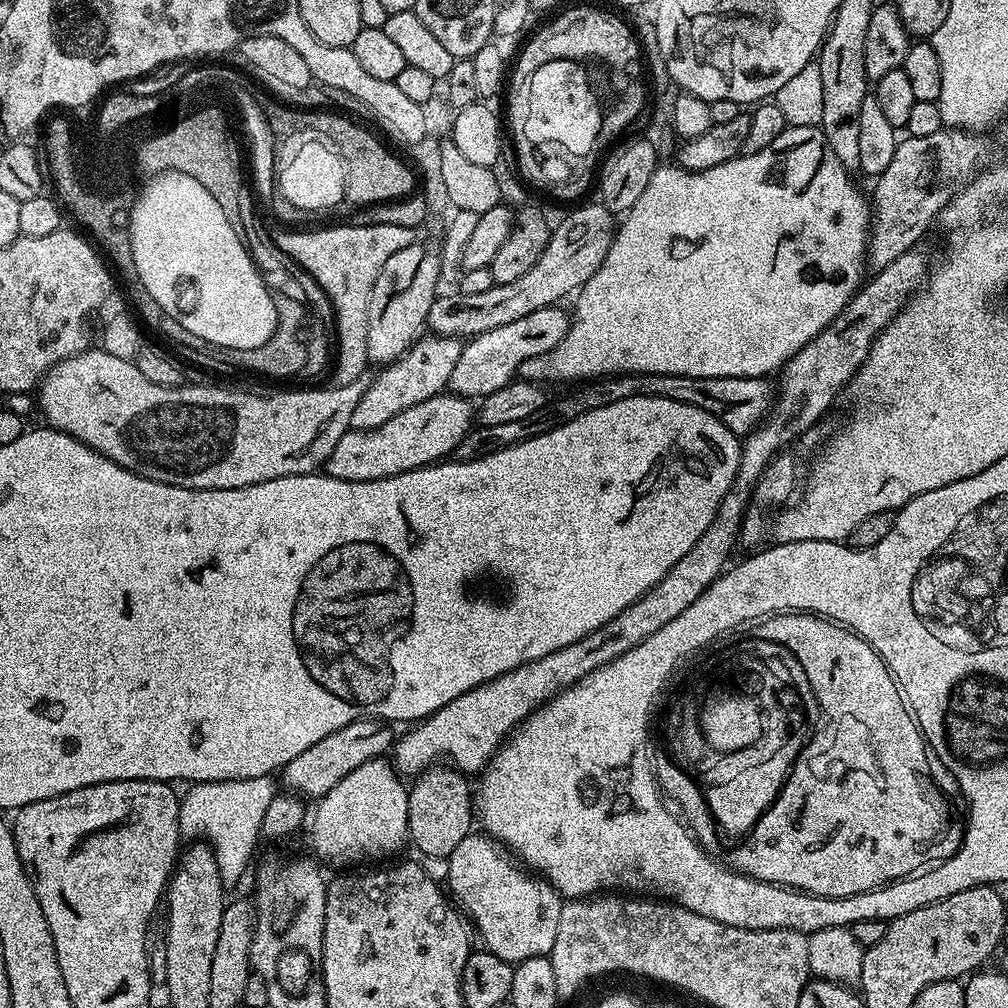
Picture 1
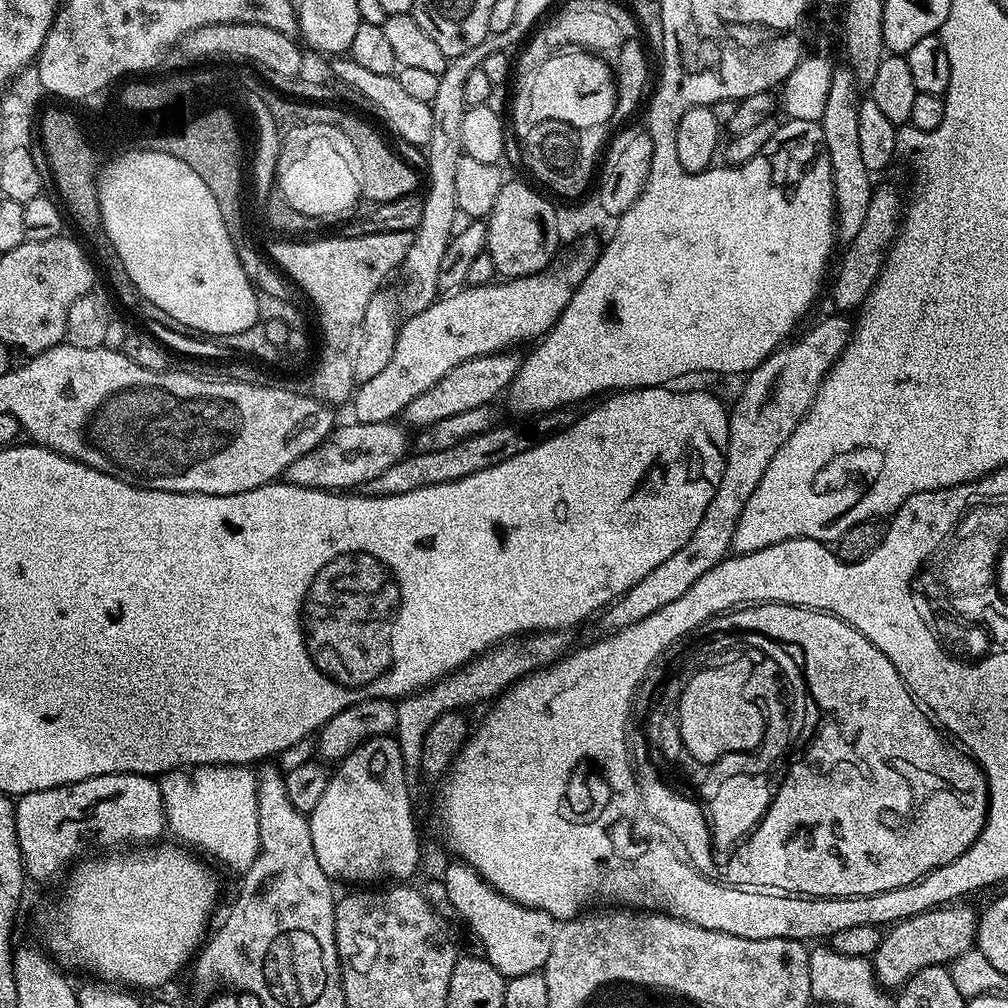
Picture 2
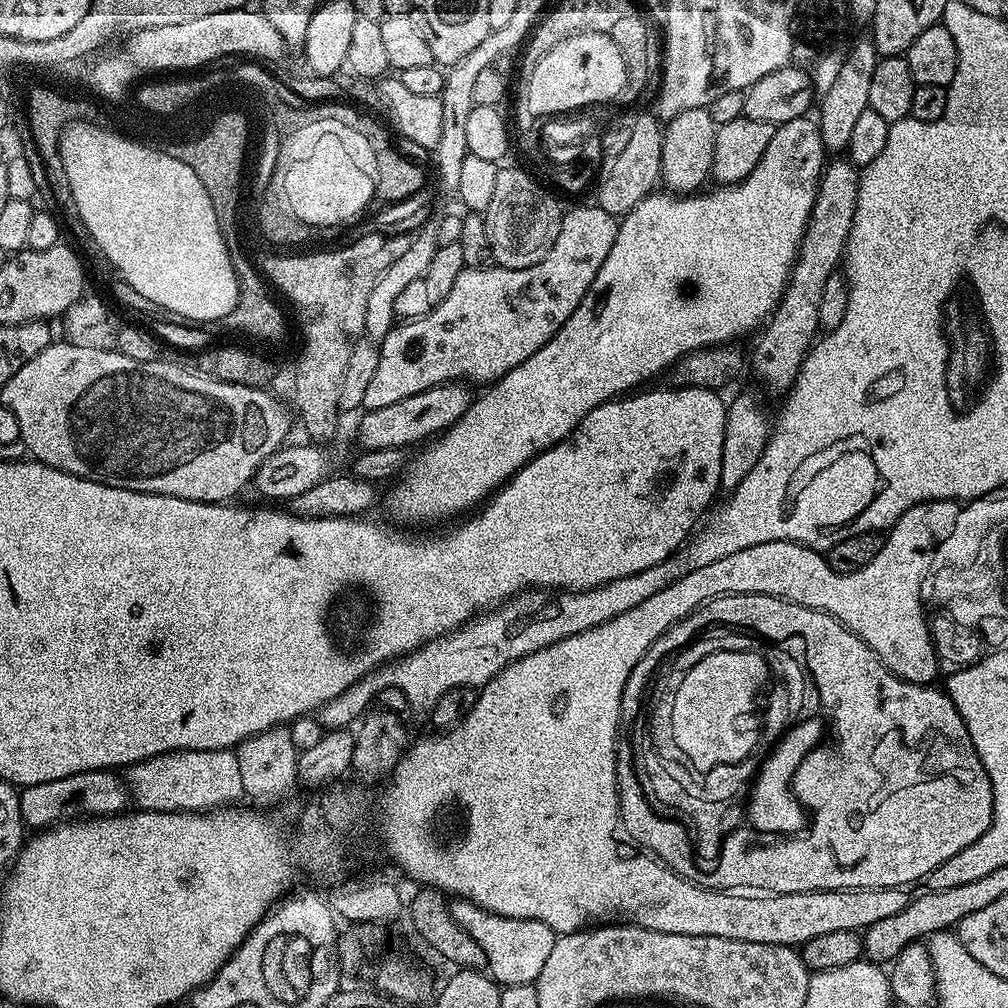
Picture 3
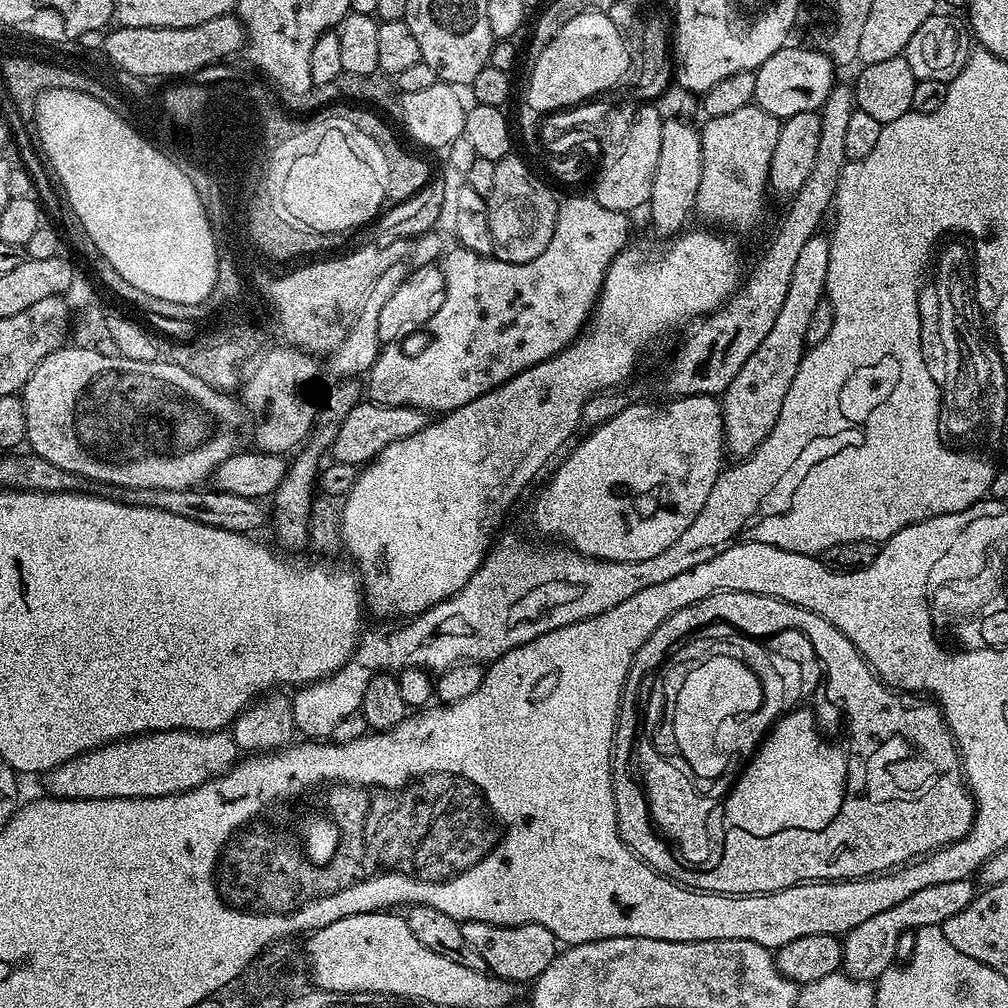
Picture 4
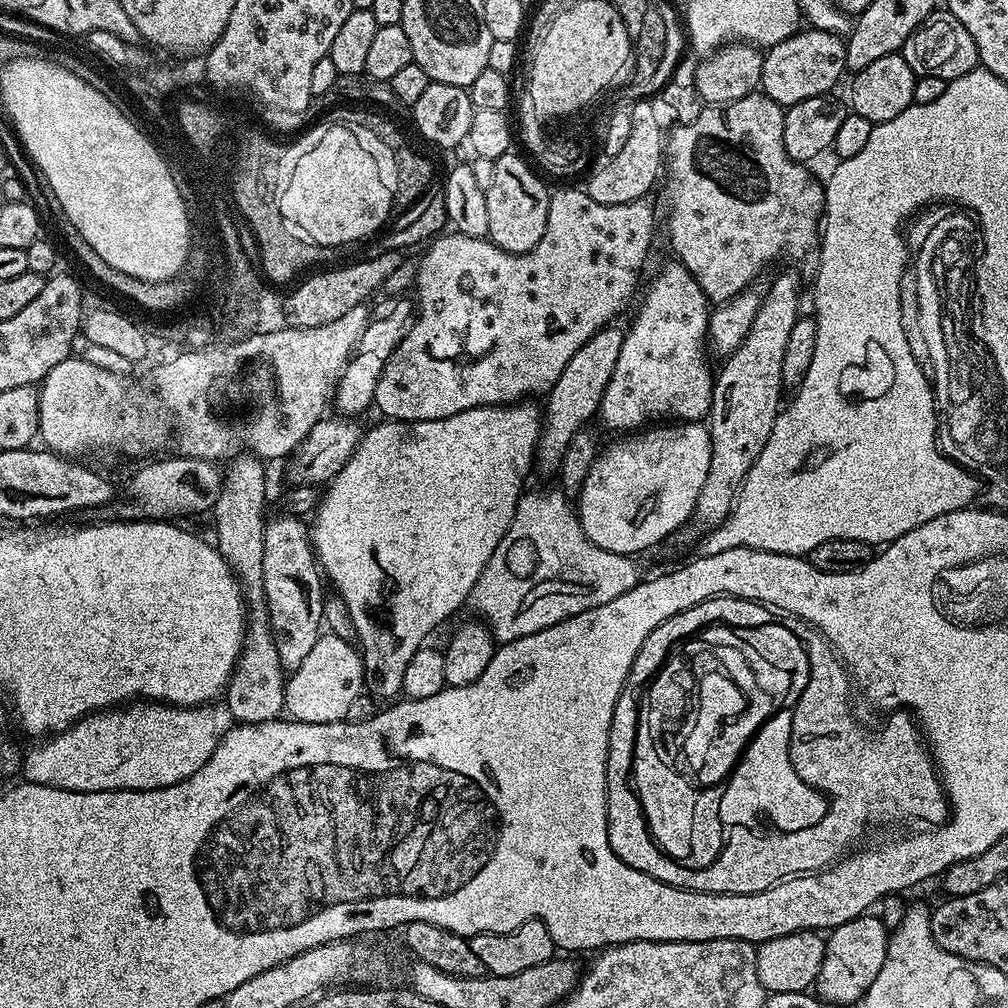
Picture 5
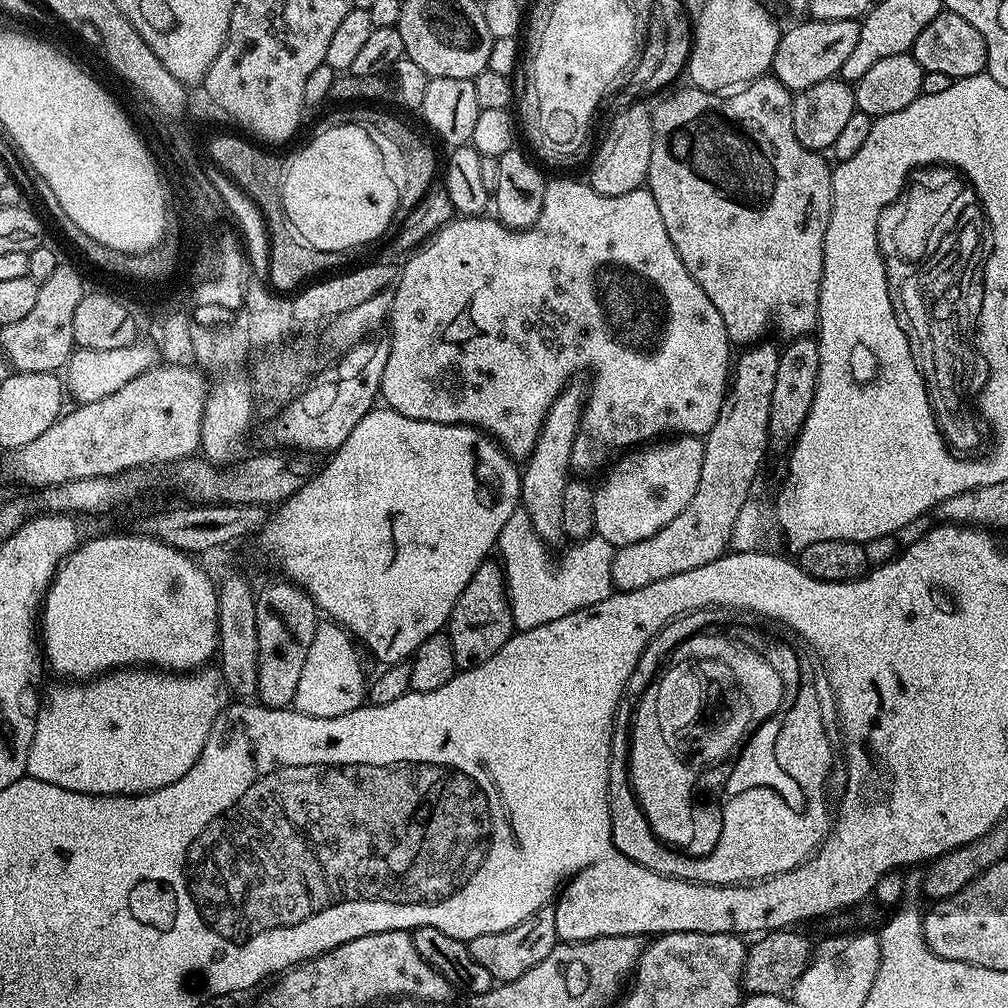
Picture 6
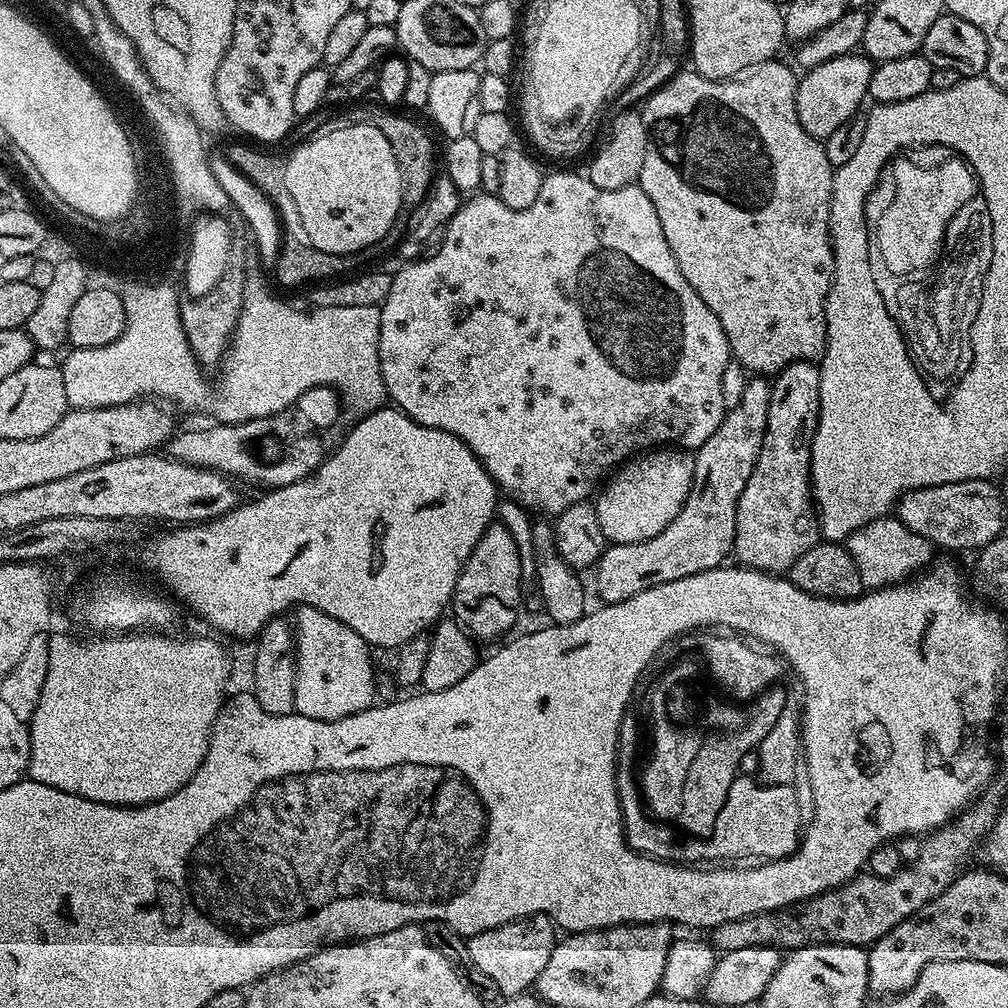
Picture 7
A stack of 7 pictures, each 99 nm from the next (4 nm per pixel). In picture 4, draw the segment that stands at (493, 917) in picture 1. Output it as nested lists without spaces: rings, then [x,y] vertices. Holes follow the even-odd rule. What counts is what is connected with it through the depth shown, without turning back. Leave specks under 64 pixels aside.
[[[465,920],[461,923],[460,929],[466,943],[470,945],[470,950],[474,950],[478,958],[482,958],[485,969],[493,976],[501,976],[503,980],[535,982],[542,974],[542,970],[550,966],[558,951],[556,936],[550,934],[550,930],[546,930],[546,926],[541,924],[506,926]]]

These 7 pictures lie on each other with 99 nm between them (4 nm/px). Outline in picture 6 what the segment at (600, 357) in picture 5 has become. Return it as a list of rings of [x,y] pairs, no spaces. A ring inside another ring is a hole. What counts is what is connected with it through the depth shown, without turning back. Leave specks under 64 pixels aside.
[[[569,382],[548,407],[548,413],[534,442],[534,450],[527,460],[523,461],[520,474],[521,505],[526,510],[526,514],[530,514],[534,530],[549,546],[555,546],[559,540],[565,539],[562,526],[562,501],[570,479],[574,438],[580,429],[580,419],[584,413],[586,399],[585,385],[576,383],[580,382]]]

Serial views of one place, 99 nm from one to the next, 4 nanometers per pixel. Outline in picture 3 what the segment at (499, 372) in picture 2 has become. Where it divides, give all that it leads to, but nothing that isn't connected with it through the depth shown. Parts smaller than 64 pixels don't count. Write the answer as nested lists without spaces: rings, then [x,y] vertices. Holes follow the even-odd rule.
[[[453,382],[430,386],[430,390],[422,390],[418,394],[410,394],[410,398],[402,398],[391,406],[370,408],[363,413],[360,420],[360,440],[365,449],[386,450],[387,448],[411,449],[411,444],[423,445],[433,438],[448,431],[462,414],[471,406],[474,392],[467,383]]]

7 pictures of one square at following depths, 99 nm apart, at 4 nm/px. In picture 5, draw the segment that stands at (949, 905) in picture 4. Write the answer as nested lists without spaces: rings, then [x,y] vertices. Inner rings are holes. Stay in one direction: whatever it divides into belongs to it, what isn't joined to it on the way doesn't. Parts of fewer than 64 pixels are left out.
[[[876,914],[859,916],[831,929],[826,936],[826,954],[822,962],[822,970],[814,985],[819,999],[829,1005],[863,1001],[866,990],[870,990],[870,982],[878,978],[878,970],[882,970],[882,962],[886,962],[889,935],[890,929]]]

